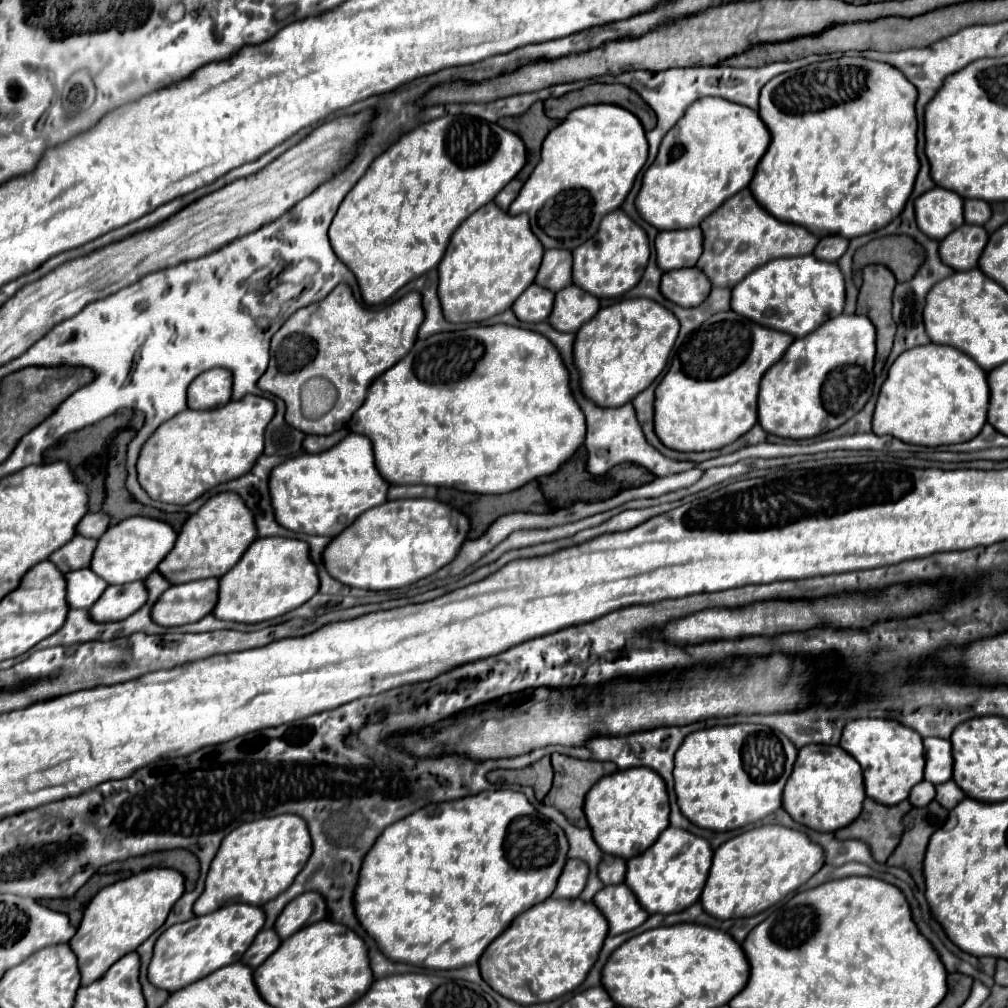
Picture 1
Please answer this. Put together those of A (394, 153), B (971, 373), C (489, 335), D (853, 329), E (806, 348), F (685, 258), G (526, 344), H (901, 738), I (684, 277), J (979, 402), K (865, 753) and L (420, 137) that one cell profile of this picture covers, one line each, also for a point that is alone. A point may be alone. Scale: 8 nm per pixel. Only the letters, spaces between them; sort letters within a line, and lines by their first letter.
A L
B J
C G
D E
F
H K
I

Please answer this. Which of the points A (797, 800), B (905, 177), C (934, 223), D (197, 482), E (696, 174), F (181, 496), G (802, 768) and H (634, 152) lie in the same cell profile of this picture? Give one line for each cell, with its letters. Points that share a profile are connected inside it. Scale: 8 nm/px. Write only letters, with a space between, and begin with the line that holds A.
A G
B
C
D F
E
H

